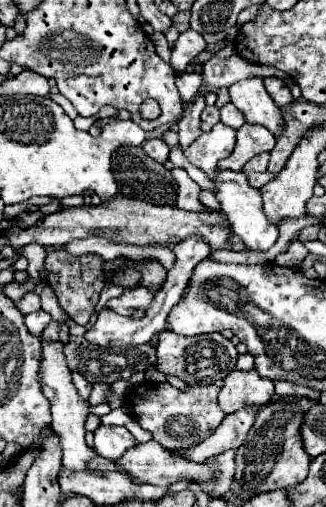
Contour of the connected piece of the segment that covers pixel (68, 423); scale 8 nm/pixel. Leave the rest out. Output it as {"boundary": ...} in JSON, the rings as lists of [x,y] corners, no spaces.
{"boundary":[[[40,336],[42,342],[42,360],[40,360],[40,386],[42,386],[42,394],[48,398],[50,402],[50,412],[52,412],[52,428],[56,430],[56,434],[60,436],[60,444],[62,444],[62,466],[68,470],[88,470],[88,460],[92,456],[96,456],[96,452],[92,448],[86,446],[84,442],[84,420],[90,414],[90,402],[80,398],[74,382],[72,382],[72,374],[70,368],[66,366],[66,356],[62,352],[62,342],[60,340],[48,340],[44,336]]]}

